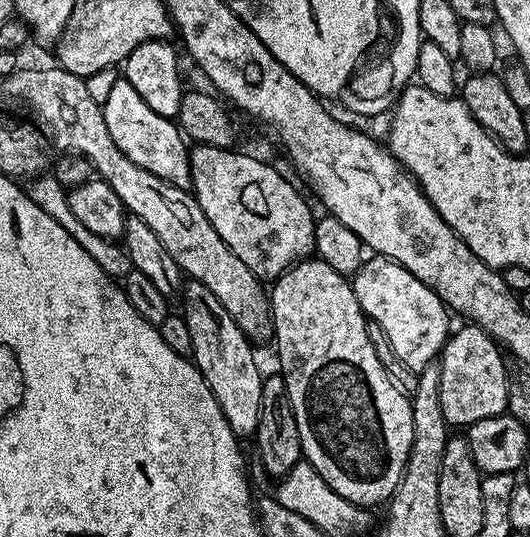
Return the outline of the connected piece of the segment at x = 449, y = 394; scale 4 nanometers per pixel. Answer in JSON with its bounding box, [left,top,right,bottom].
[438,324,510,428]

